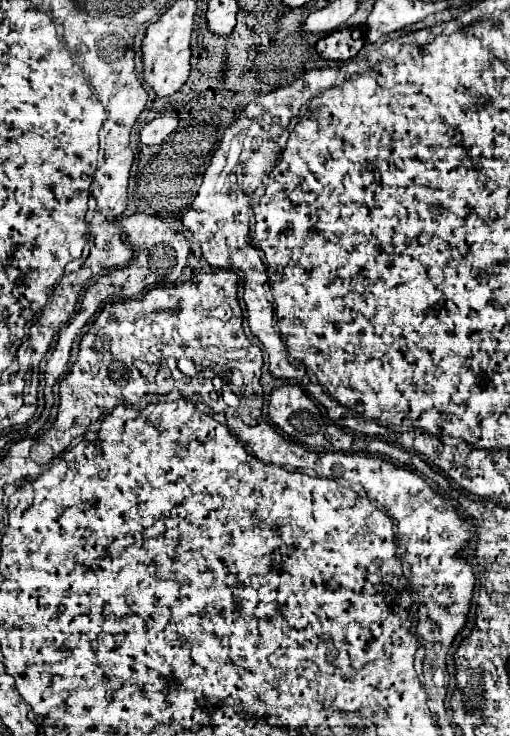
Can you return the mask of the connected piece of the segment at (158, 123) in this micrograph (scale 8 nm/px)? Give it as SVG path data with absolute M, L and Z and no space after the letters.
M166 116L154 118L152 122L148 122L142 132L140 132L140 142L146 146L156 146L162 144L162 140L166 138Z

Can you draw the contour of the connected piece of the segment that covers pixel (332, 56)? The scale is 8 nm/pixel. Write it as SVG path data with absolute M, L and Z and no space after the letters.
M342 28L342 30L336 30L334 34L328 34L322 40L318 40L316 52L320 54L320 58L334 60L334 62L350 60L350 56L354 58L358 54L358 50L362 48L364 40L354 40L350 36L350 32L352 32L352 28Z

